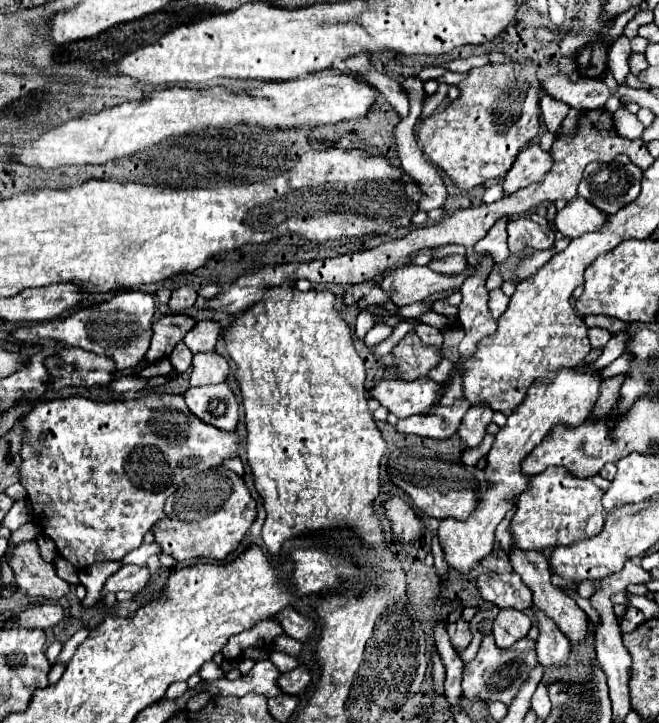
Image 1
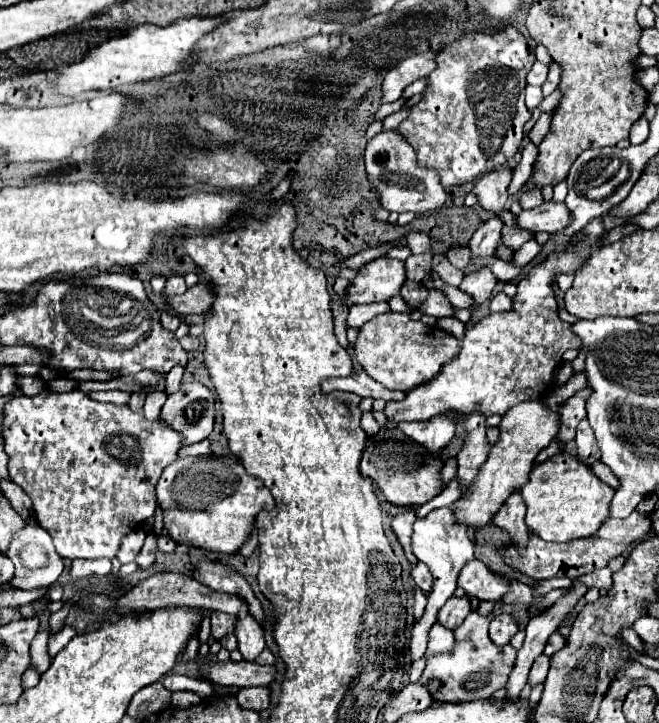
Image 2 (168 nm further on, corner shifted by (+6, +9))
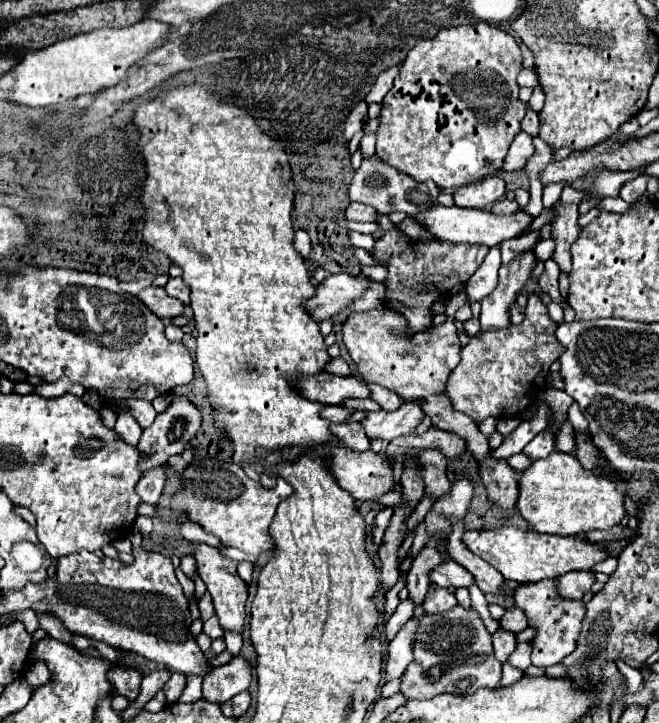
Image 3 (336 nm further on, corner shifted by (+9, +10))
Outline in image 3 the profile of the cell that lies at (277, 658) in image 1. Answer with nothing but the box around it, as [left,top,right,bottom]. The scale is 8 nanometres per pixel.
[203,657,251,703]

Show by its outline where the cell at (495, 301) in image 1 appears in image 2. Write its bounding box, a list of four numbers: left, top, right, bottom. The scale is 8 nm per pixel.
[490,292,510,312]

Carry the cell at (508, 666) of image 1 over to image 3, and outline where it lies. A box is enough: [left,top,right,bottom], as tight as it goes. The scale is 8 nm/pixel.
[401,605,501,699]

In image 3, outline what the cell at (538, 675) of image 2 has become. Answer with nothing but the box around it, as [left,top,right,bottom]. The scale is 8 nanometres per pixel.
[511,579,585,667]

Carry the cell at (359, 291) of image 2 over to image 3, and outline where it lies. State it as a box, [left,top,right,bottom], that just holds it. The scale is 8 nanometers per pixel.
[303,273,371,321]

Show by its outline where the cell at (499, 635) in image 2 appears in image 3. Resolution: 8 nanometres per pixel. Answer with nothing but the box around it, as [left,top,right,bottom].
[493,629,517,663]

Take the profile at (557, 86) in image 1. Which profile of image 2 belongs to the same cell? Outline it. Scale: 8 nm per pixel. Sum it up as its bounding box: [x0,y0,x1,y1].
[528,62,548,86]

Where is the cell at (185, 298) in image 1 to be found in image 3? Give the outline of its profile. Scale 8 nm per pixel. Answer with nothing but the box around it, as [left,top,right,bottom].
[165,277,191,305]

